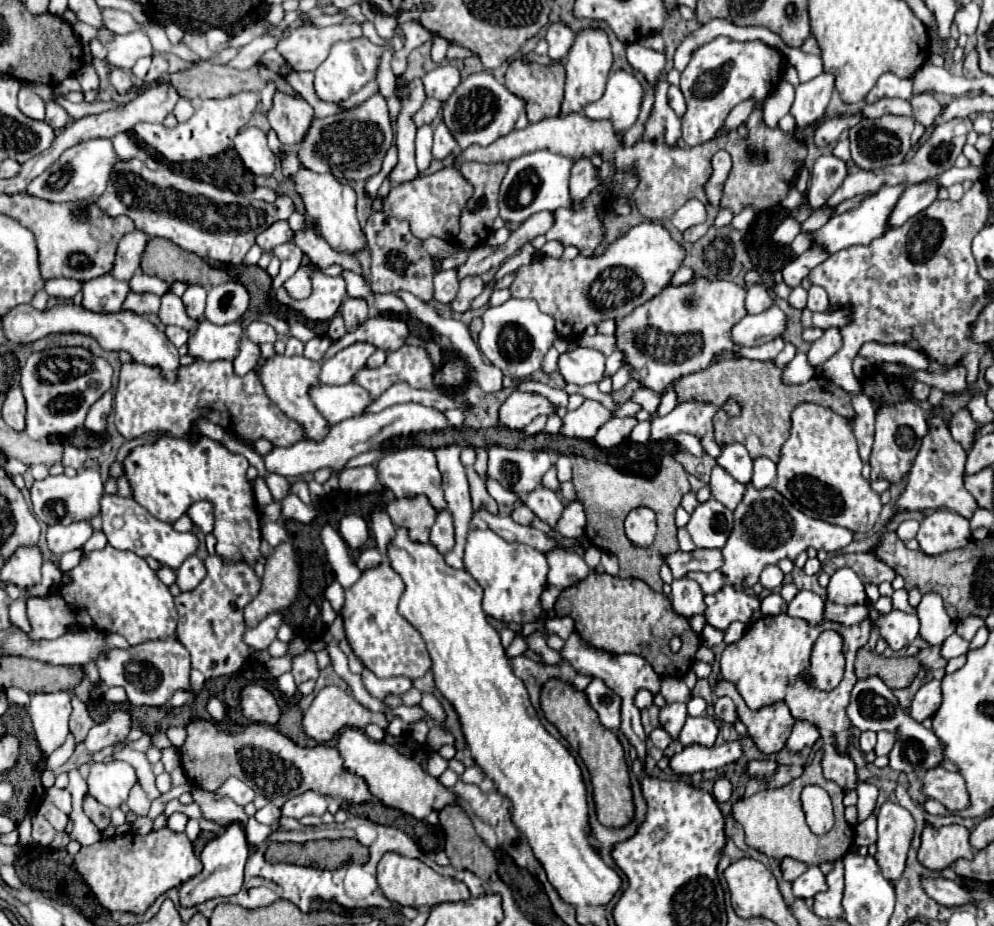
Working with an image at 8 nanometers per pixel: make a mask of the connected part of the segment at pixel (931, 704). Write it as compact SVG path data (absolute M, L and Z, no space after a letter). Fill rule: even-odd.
M932 679L928 683L924 683L918 693L912 699L910 705L910 717L918 723L922 723L926 717L932 717L942 701L942 693L940 693L940 681Z

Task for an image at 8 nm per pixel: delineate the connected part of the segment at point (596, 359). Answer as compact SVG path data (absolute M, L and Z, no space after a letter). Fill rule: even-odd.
M576 347L572 351L564 351L558 357L558 371L566 383L598 383L604 377L604 359L606 357L600 351Z

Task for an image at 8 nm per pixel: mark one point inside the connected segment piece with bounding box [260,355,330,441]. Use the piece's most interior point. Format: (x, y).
(286, 379)

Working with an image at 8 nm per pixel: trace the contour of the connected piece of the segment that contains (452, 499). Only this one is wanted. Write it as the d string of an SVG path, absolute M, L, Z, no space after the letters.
M458 445L440 447L434 453L436 453L438 469L442 473L446 503L454 517L454 527L456 527L456 545L448 555L444 555L444 559L450 567L462 569L464 567L462 555L464 555L468 523L470 523L470 517L474 511L472 503L470 503L470 493L468 493L466 471L464 471L464 465L460 463L460 447Z

